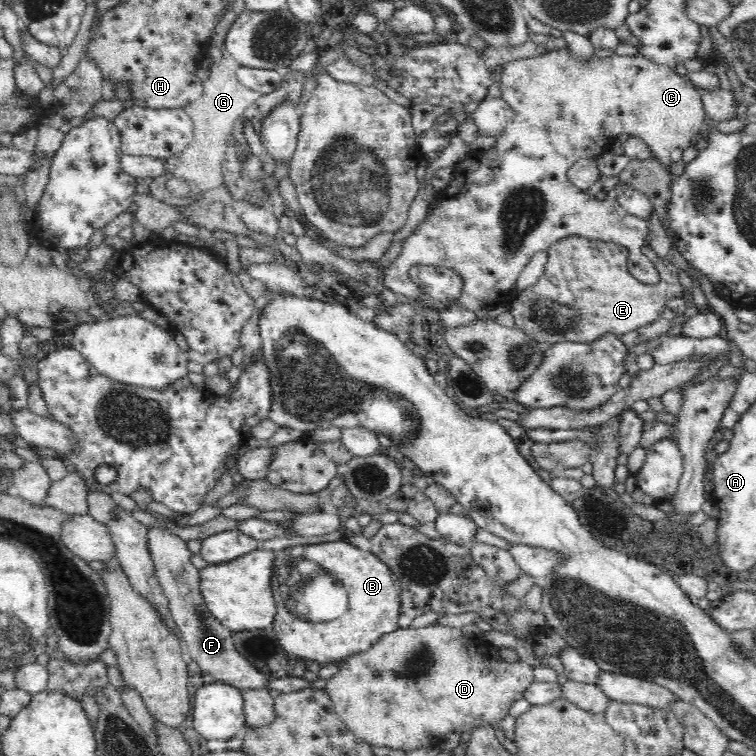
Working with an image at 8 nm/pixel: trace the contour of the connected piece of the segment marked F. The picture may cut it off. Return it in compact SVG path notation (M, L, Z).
M151 527L148 531L148 547L156 577L169 600L170 611L174 617L174 623L178 625L181 638L184 639L192 660L199 664L202 671L214 676L216 682L230 684L230 686L244 690L268 689L269 680L253 664L250 664L242 654L234 647L232 631L218 623L216 618L206 609L204 599L200 591L199 571L191 564L191 552L187 542L179 536L166 531L164 527Z

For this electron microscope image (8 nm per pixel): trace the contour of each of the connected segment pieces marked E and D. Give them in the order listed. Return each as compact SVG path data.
M574 234L566 236L546 249L547 262L544 264L544 273L538 281L515 295L516 304L509 303L509 310L514 317L514 326L523 330L530 338L547 345L560 342L586 343L598 340L602 335L616 335L620 338L637 328L652 324L662 318L661 312L666 308L671 298L685 296L685 289L680 285L680 269L672 263L670 257L660 257L647 244L642 246L642 253L650 259L658 271L660 280L656 284L644 284L634 278L627 269L629 250L621 244L600 240L599 238L584 238Z
M433 624L426 626L426 628L399 628L399 630L390 632L390 634L381 636L380 640L376 640L365 651L346 657L342 661L340 670L328 679L328 684L324 690L330 696L337 715L363 742L370 744L370 746L388 746L388 748L396 748L396 750L408 752L415 748L428 746L428 744L432 744L435 738L442 736L442 734L448 734L448 732L472 732L476 726L481 726L482 724L490 724L490 726L496 728L496 723L508 716L510 705L516 700L523 699L526 688L529 688L530 684L534 682L533 666L523 661L517 661L512 664L506 663L498 658L498 652L480 652L478 646L472 644L460 628L449 628L448 626Z

